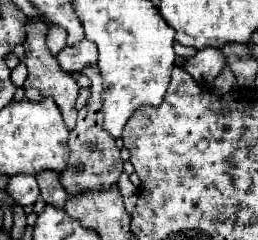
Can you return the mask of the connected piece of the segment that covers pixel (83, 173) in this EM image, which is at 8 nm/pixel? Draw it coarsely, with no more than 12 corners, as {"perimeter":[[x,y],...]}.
{"perimeter":[[82,68],[90,98],[70,132],[68,196],[110,190],[122,174],[116,140],[102,128],[102,76]]}

